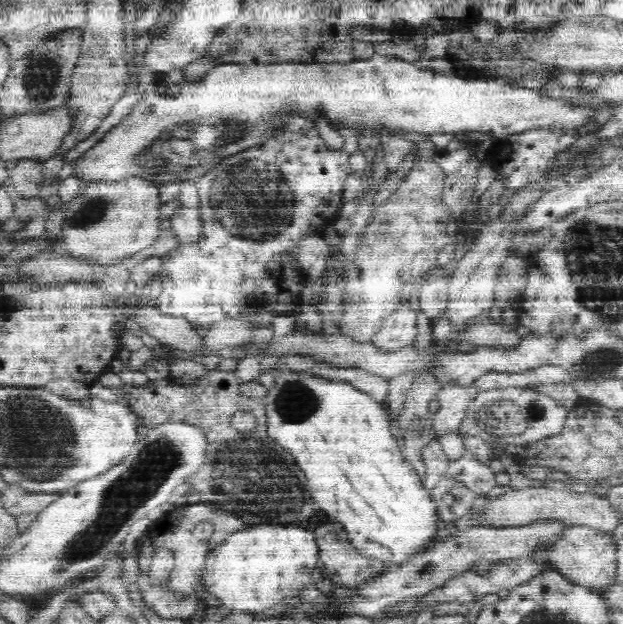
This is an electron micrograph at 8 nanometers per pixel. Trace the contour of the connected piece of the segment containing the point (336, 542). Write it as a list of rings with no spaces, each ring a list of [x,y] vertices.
[[[320,524],[313,537],[318,547],[315,568],[335,586],[354,589],[364,579],[388,570],[386,564],[360,556],[338,524]]]

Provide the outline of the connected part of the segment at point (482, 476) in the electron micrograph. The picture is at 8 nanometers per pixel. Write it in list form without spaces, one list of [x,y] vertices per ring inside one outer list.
[[[468,449],[451,462],[446,476],[450,476],[466,486],[476,494],[494,492],[496,490],[496,472],[490,464],[478,460],[476,455]]]

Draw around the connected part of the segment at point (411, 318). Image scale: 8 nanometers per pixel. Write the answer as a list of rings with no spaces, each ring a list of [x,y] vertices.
[[[409,302],[398,304],[394,312],[387,316],[382,324],[382,329],[375,334],[373,344],[394,352],[400,346],[414,343],[418,337],[418,316],[422,309],[412,308]]]

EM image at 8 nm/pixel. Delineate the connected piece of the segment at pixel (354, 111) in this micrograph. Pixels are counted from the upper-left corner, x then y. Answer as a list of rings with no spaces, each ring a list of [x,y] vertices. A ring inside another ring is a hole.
[[[376,52],[368,59],[353,59],[344,62],[276,62],[276,64],[224,64],[219,67],[213,67],[196,82],[181,84],[181,90],[177,96],[170,96],[167,94],[160,94],[158,92],[149,92],[145,94],[140,102],[134,106],[130,114],[116,124],[114,128],[110,128],[102,138],[87,150],[83,155],[76,159],[74,170],[71,176],[76,180],[80,180],[81,187],[93,183],[117,183],[124,182],[124,180],[140,179],[153,183],[154,176],[177,176],[181,179],[190,178],[198,179],[204,176],[207,171],[210,171],[214,165],[218,164],[218,156],[232,156],[250,148],[260,148],[270,140],[276,140],[278,136],[287,132],[291,126],[292,120],[304,119],[308,123],[318,126],[318,122],[326,120],[328,126],[342,134],[340,130],[350,130],[354,134],[354,138],[358,136],[372,136],[372,134],[386,133],[390,136],[398,136],[398,134],[439,134],[449,135],[456,133],[465,133],[468,131],[480,131],[482,133],[490,134],[493,137],[506,138],[515,132],[524,132],[530,128],[548,128],[552,125],[562,125],[563,128],[570,128],[570,126],[582,126],[588,122],[588,112],[586,108],[570,108],[572,104],[558,100],[558,98],[550,98],[542,94],[534,94],[531,90],[522,87],[512,86],[506,84],[503,80],[471,78],[467,75],[460,76],[459,74],[439,74],[430,69],[419,69],[413,63],[404,61],[403,59],[394,58],[392,56],[384,56]]]

